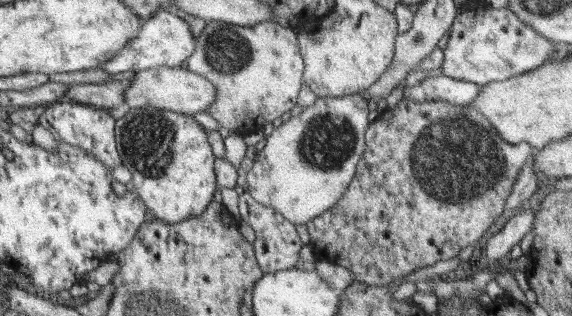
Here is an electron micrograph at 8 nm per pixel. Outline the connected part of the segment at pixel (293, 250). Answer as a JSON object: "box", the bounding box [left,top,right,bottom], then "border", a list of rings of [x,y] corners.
{"box":[238,191,304,273],"border":[[[247,191],[239,197],[238,210],[240,219],[246,221],[254,229],[256,238],[252,245],[254,246],[255,257],[258,259],[258,265],[265,273],[296,268],[300,265],[299,252],[303,249],[304,244],[294,223],[291,223],[282,213],[271,206],[264,206],[259,203]]]}

